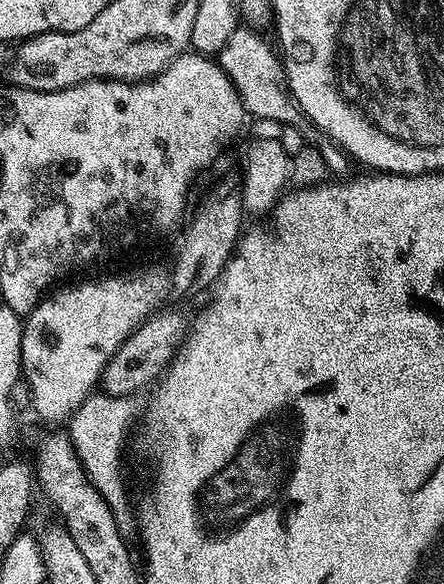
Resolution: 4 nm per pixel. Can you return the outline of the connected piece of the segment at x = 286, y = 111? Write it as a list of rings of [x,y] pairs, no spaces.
[[[238,27],[231,39],[221,48],[219,64],[229,76],[246,114],[250,118],[262,117],[265,121],[277,121],[278,126],[290,125],[299,130],[306,142],[313,143],[319,137],[319,130],[306,119],[304,113],[289,94],[289,84],[285,78],[285,67],[278,50],[268,45],[262,34],[253,27]]]

